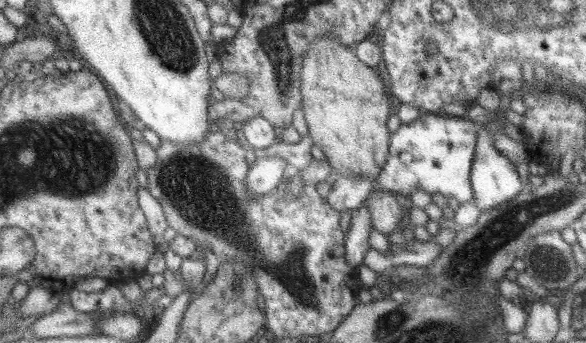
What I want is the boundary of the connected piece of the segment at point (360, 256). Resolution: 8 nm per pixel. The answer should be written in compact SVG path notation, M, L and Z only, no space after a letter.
M367 198L362 201L361 207L352 210L351 225L349 231L345 233L344 253L347 260L347 267L357 268L361 263L366 262L366 254L370 249L368 239L371 221L367 213Z

